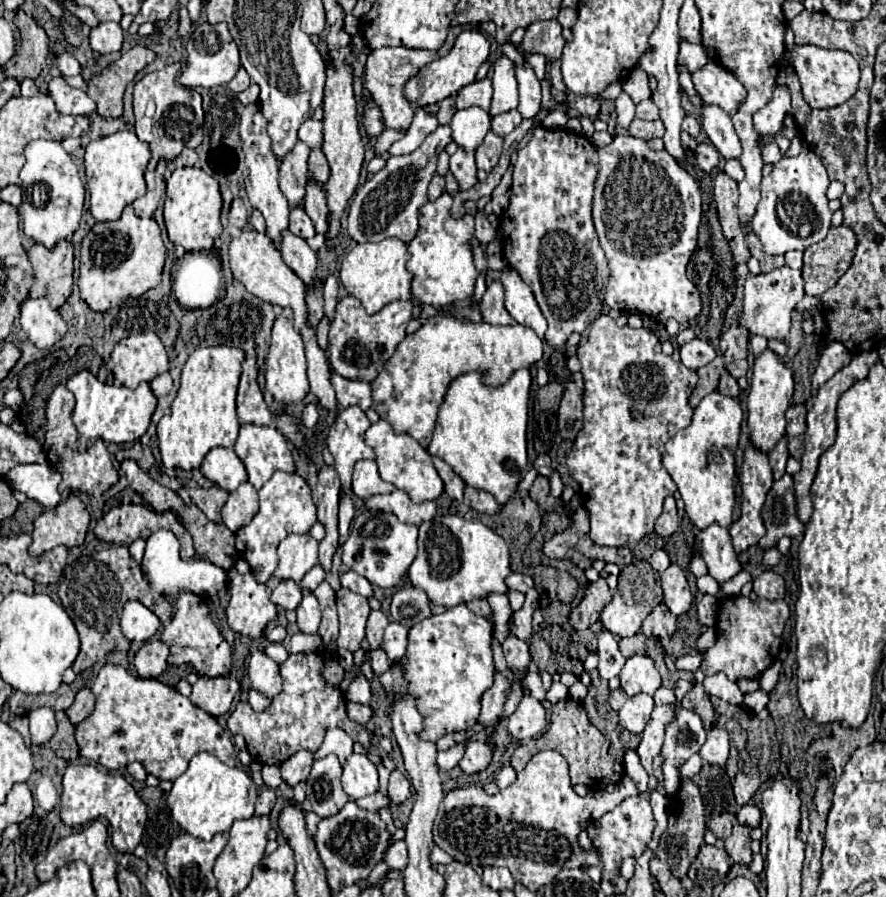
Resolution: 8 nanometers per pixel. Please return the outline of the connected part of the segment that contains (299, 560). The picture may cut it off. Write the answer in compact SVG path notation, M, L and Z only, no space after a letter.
M291 534L287 536L279 548L279 566L275 576L279 580L295 580L297 584L303 576L317 564L317 546L319 542L311 534Z

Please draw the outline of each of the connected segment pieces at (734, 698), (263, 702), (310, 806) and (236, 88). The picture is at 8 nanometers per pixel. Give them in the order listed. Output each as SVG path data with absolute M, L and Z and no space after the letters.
M715 674L715 676L707 676L703 680L705 692L711 696L717 696L721 700L727 700L731 704L741 704L743 702L743 692L739 690L739 686L729 680L725 674Z
M251 690L251 692L249 692L249 704L251 704L251 708L253 708L255 712L263 712L263 710L271 704L271 700L269 700L269 698L265 698L263 694L259 694L259 692Z
M335 754L319 758L313 762L311 774L307 778L307 798L301 804L307 812L315 812L321 818L335 816L349 796L341 788L341 764Z
M241 66L241 68L237 70L237 74L235 74L235 78L229 82L229 90L231 90L231 92L235 92L235 94L239 94L239 92L247 90L249 86L251 86L251 82L249 82L249 76L247 76L245 68Z

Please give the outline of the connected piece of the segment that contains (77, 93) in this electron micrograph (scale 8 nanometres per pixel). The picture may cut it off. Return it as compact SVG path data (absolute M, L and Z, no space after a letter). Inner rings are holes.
M61 76L49 82L49 96L53 98L59 114L91 116L91 112L95 112L95 102L83 90L71 88Z

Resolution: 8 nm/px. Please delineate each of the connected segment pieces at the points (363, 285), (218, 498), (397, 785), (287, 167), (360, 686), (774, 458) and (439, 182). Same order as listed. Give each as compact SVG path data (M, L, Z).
M399 238L357 244L343 260L339 278L341 278L341 284L345 286L347 294L355 296L367 314L375 314L389 302L411 298L413 274L409 274L409 270L405 268L407 260L409 260L407 244L401 242Z
M219 486L197 488L197 492L191 494L191 498L207 514L209 520L221 522L221 508L223 508L225 500L229 498L229 494L223 488L219 488Z
M393 770L391 776L389 776L389 796L391 796L391 802L393 804L401 804L409 798L411 794L411 784L409 780L399 772L399 770Z
M297 142L279 166L279 186L289 206L303 206L307 184L307 158L309 146L305 142Z
M351 676L351 684L347 690L347 700L359 702L359 704L369 704L371 700L371 690L365 680L365 676Z
M783 436L777 446L769 452L769 464L773 468L773 478L779 480L783 474L785 474L785 464L787 464L787 458L789 458L789 452L787 452L787 438Z
M435 174L433 180L431 180L431 184L429 184L429 200L435 202L443 192L445 192L445 178L441 178L439 174Z

